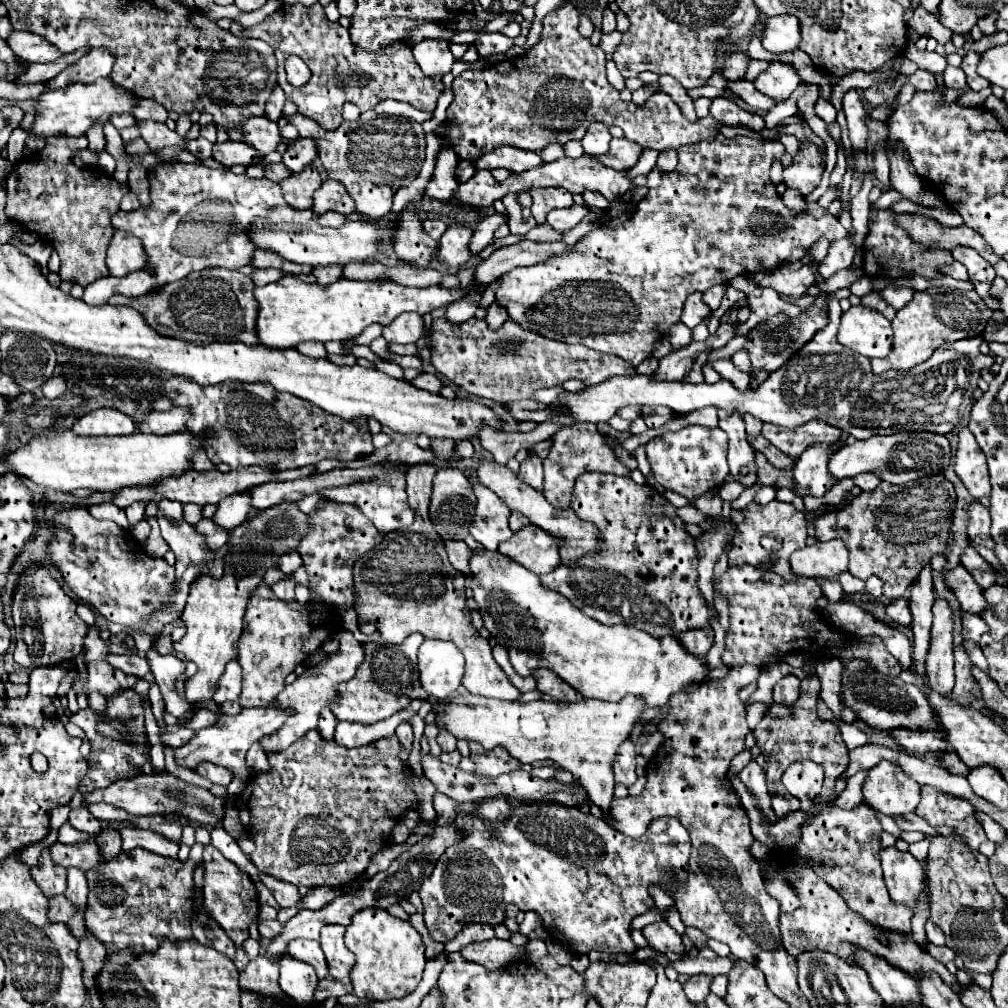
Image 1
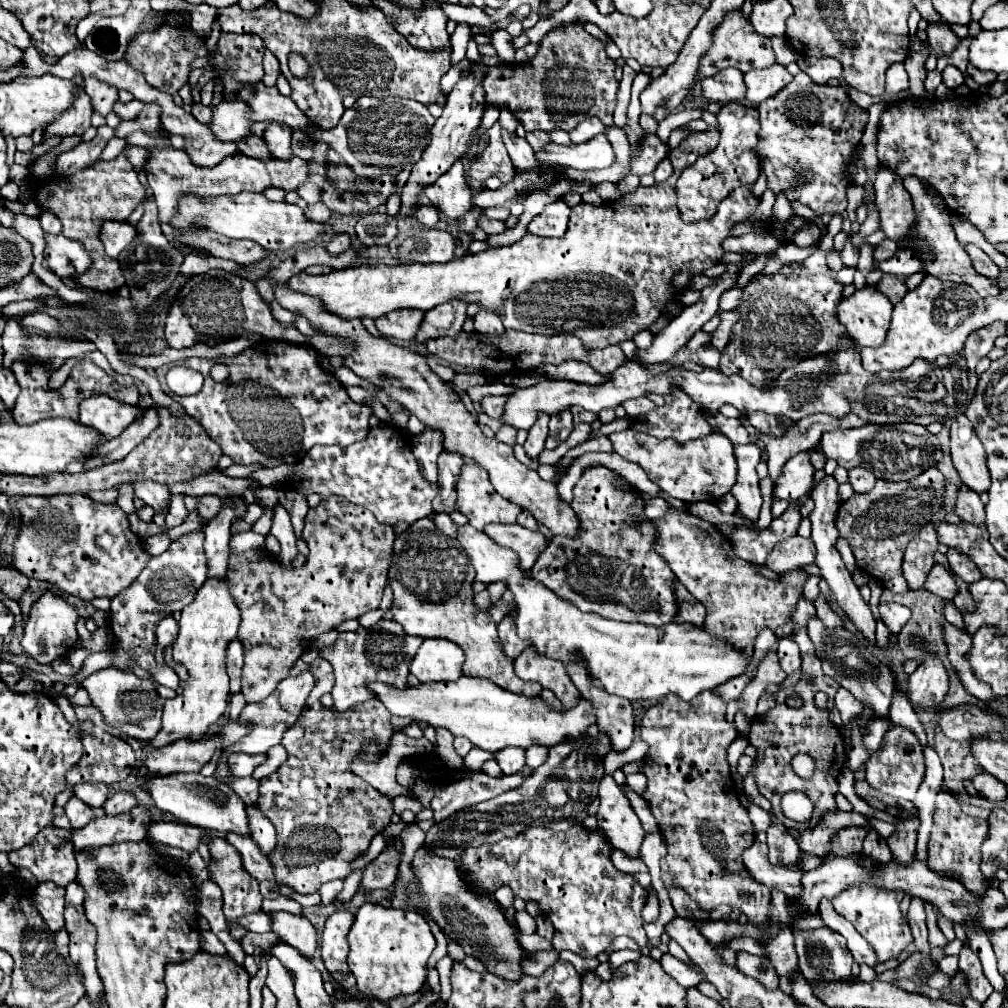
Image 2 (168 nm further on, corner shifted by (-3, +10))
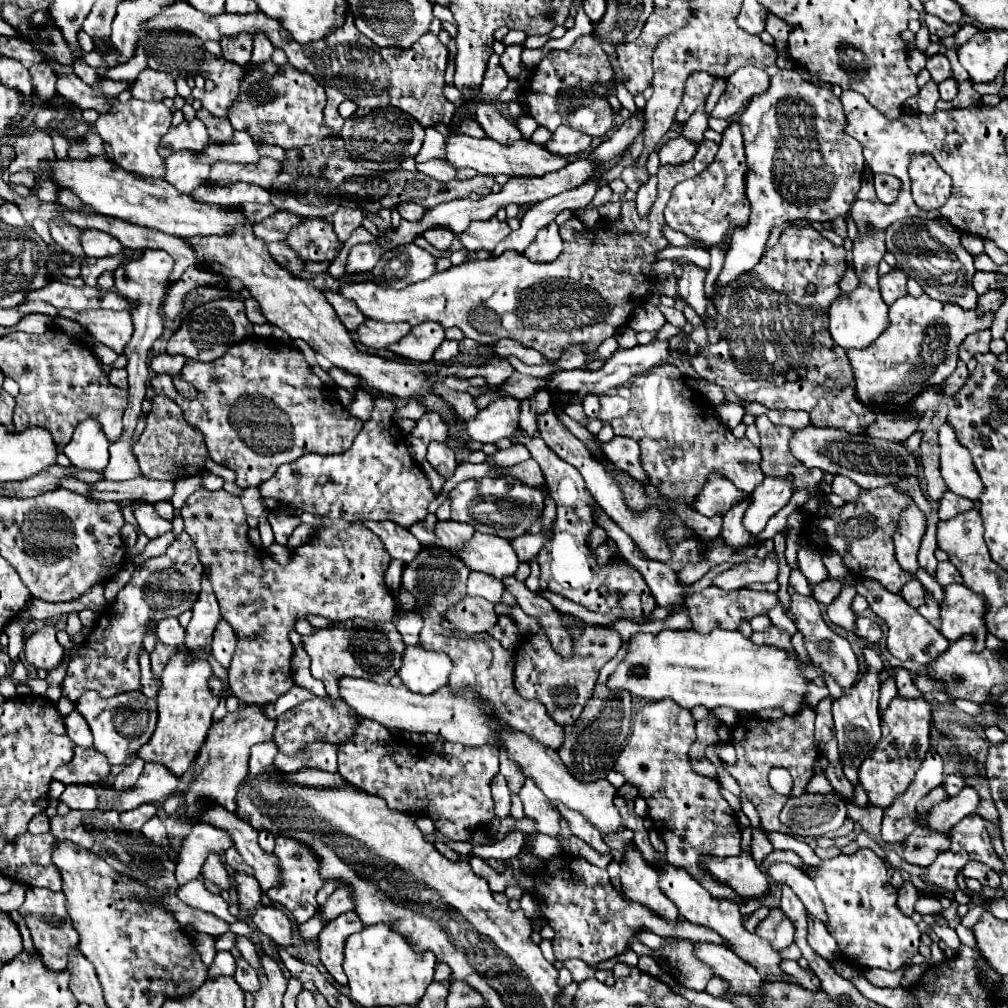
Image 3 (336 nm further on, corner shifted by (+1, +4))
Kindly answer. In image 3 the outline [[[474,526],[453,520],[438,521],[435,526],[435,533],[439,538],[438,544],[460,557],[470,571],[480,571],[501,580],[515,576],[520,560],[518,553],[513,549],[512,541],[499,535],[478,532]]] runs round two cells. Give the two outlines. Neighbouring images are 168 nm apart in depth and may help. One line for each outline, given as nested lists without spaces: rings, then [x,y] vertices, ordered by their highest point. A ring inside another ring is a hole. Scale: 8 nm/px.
[[[453,520],[438,521],[435,526],[435,533],[439,538],[438,544],[450,551],[466,549],[476,533],[474,526]]]
[[[476,531],[466,549],[451,552],[460,557],[470,571],[480,571],[503,580],[515,576],[520,565],[518,553],[511,542],[499,535]]]

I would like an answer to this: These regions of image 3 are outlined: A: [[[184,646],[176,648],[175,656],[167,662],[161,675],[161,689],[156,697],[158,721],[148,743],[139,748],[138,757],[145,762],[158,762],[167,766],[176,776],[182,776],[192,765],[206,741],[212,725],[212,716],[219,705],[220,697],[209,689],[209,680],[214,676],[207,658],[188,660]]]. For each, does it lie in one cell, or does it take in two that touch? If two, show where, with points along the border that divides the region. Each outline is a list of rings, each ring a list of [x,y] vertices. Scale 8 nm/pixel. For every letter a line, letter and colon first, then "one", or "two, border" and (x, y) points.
A: one

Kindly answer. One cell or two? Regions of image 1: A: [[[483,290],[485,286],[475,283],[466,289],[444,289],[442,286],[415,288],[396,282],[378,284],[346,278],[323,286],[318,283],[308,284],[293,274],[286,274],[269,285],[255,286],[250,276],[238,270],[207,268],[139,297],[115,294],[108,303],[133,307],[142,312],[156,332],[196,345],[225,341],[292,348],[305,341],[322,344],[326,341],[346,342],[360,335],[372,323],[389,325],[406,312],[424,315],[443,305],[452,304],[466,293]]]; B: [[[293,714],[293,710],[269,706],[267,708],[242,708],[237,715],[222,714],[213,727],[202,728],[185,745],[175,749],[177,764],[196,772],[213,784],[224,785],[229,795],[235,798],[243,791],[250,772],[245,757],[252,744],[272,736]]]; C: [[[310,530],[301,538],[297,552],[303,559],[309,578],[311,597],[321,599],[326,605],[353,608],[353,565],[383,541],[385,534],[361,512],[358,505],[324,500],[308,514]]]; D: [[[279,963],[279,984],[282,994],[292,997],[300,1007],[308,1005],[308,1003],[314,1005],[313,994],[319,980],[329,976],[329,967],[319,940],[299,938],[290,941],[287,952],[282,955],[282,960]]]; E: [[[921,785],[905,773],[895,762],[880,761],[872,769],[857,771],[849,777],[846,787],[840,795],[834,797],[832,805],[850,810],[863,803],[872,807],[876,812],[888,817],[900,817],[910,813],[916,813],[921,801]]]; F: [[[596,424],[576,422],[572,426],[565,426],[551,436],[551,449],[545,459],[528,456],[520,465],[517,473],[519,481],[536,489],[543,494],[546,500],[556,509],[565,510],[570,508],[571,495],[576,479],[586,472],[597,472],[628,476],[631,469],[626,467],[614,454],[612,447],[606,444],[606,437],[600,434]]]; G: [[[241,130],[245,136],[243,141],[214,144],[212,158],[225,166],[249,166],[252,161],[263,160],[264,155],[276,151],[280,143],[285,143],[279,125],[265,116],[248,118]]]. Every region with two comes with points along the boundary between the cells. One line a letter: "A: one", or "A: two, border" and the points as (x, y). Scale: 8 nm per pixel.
A: two, border (255, 286), (252, 291), (256, 301), (255, 334), (259, 343)
B: two, border (193, 770), (198, 764), (206, 760), (225, 767), (231, 773), (228, 786)
C: one
D: two, border (286, 953), (309, 963), (318, 980)
E: two, border (869, 770), (862, 786), (863, 801)
F: two, border (543, 460), (543, 477), (543, 493)
G: two, border (242, 141), (247, 142), (264, 154)

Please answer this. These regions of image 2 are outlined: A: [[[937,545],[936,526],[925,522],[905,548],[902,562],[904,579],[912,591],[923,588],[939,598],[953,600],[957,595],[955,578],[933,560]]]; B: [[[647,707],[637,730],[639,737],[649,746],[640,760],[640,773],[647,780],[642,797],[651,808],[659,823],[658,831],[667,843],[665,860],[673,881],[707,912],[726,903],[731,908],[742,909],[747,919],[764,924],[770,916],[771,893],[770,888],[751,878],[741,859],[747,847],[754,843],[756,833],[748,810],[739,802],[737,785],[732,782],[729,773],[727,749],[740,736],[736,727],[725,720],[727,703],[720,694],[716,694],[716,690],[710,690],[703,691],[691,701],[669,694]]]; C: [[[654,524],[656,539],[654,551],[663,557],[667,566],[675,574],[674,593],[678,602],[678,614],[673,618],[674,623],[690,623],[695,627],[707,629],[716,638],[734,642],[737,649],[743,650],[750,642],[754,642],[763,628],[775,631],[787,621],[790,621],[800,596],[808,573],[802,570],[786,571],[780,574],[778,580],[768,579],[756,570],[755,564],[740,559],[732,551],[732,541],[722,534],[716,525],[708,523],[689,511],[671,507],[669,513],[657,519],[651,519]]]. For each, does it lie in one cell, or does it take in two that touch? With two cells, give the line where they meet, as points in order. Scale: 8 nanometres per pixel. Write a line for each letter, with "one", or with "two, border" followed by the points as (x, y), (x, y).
A: two, border (936, 564), (926, 575), (922, 587)
B: one
C: two, border (676, 580), (704, 608), (704, 627)

